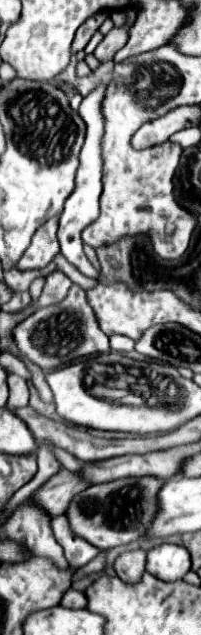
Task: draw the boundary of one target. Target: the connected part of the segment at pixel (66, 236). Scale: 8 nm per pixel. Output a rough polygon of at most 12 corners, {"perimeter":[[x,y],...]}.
{"perimeter":[[104,81],[78,113],[88,125],[76,189],[64,205],[58,241],[80,273],[98,270],[80,233],[100,215]]}

